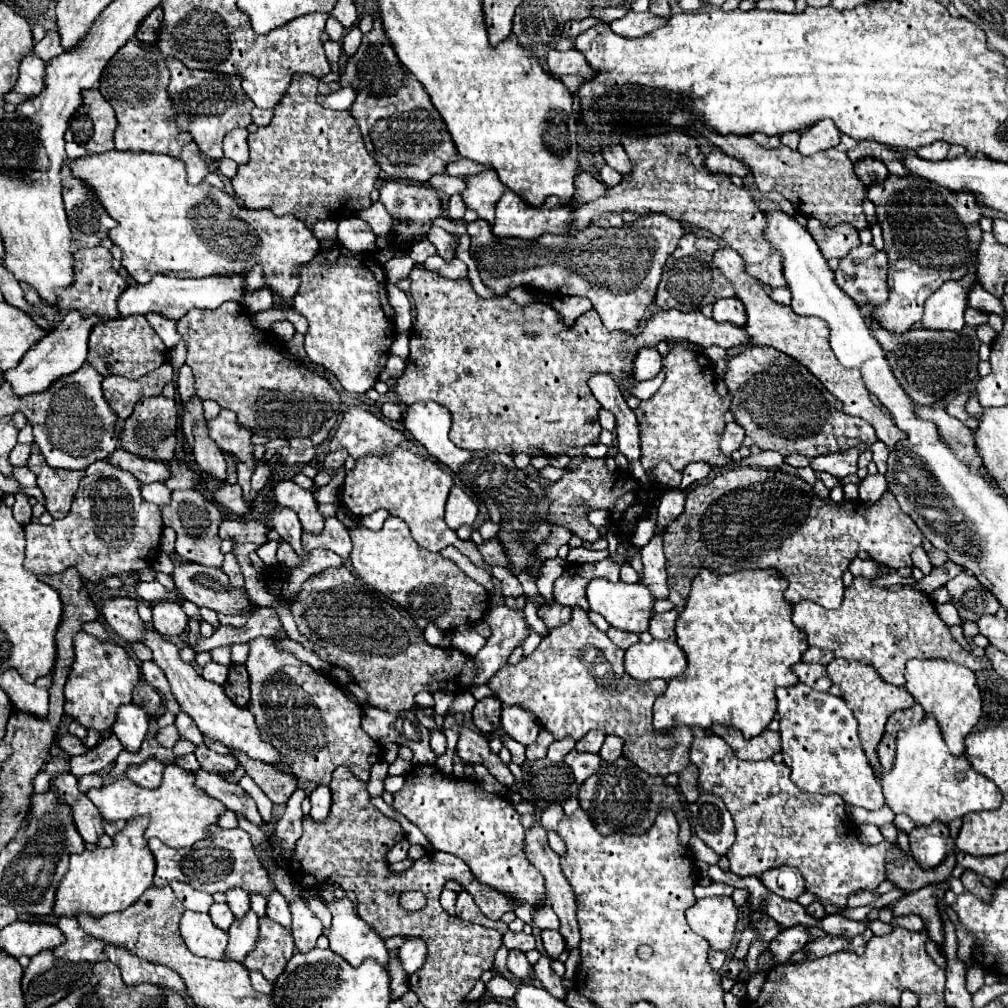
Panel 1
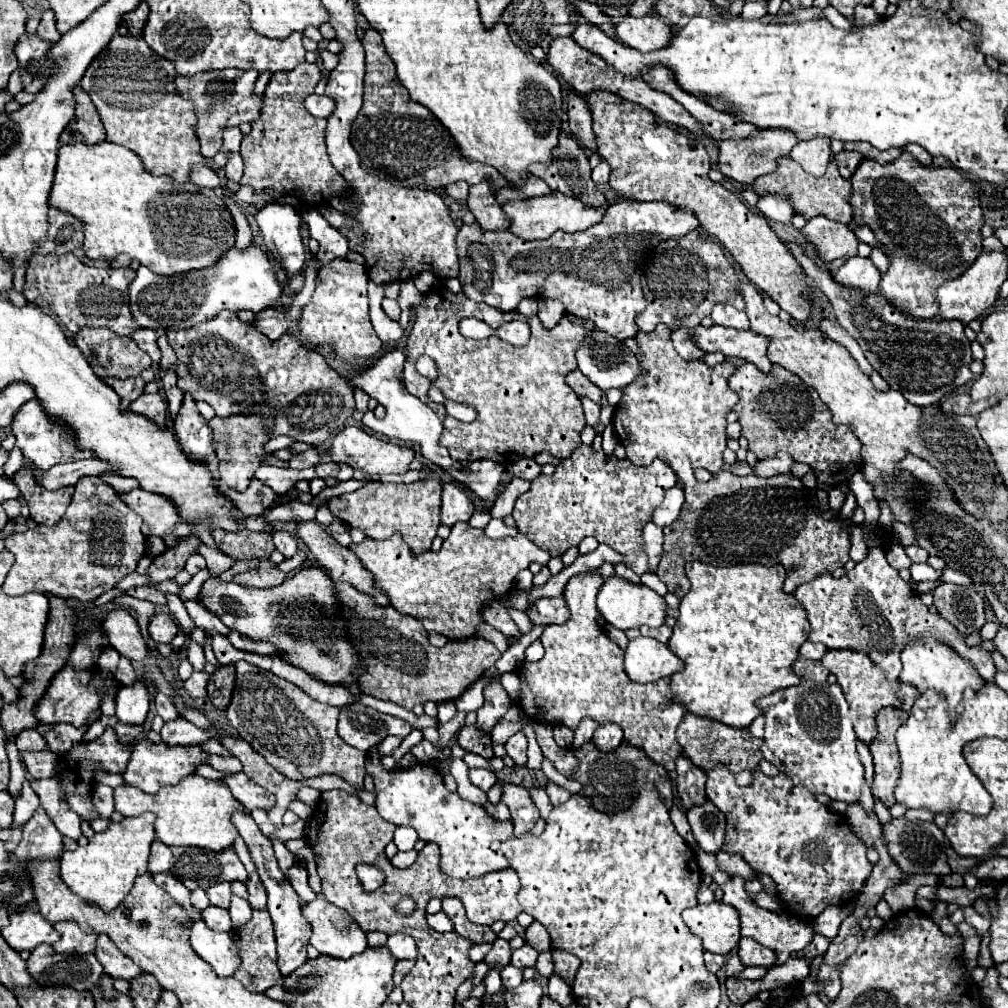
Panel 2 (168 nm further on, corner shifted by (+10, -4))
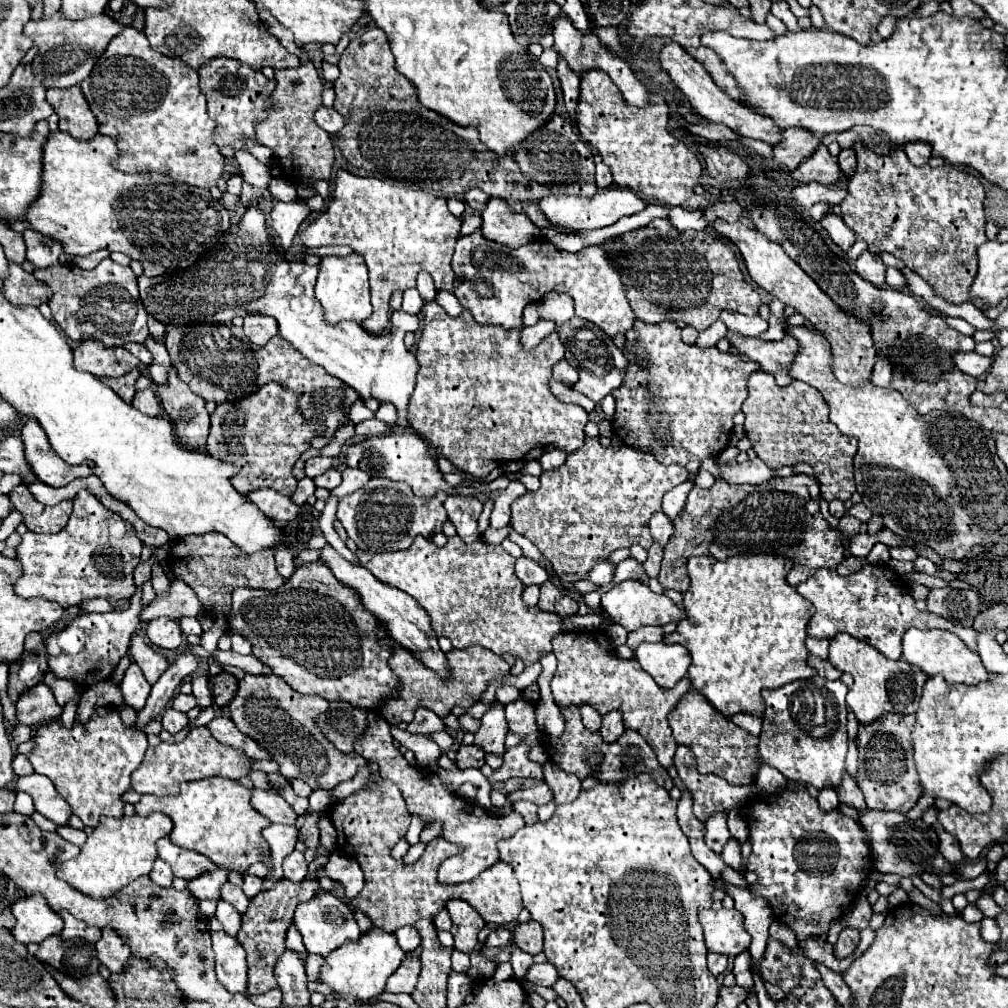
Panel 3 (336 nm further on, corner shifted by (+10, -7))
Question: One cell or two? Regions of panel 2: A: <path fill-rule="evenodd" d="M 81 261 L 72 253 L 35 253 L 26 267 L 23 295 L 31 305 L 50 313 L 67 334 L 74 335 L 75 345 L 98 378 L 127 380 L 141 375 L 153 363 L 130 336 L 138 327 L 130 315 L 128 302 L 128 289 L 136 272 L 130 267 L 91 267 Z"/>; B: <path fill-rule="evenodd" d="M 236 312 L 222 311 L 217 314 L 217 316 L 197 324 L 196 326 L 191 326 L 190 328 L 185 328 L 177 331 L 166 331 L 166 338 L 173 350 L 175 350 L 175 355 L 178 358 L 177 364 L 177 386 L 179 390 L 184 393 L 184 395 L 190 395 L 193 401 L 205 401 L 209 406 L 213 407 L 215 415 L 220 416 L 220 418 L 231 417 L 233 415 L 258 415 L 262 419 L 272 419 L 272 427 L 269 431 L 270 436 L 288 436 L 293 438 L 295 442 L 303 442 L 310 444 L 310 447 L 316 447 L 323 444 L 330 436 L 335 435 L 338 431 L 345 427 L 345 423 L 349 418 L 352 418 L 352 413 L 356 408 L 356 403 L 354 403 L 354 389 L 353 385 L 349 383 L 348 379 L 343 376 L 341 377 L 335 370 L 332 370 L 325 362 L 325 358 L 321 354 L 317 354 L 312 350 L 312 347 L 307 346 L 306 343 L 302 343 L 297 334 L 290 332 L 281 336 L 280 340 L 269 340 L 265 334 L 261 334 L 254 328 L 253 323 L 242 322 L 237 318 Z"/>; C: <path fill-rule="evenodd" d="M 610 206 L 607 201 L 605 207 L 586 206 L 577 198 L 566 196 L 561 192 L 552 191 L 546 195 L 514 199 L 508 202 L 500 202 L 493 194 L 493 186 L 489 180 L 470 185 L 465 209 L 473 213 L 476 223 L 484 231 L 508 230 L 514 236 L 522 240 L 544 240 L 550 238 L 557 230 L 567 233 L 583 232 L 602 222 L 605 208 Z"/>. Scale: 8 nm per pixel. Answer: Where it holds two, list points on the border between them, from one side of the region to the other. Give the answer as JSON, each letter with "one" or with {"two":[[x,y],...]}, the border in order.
{"A":{"two":[[74,335],[83,326],[104,326],[121,335],[129,335]]},"B":"one","C":{"two":[[501,202],[501,210],[509,221],[505,227],[506,229]]}}

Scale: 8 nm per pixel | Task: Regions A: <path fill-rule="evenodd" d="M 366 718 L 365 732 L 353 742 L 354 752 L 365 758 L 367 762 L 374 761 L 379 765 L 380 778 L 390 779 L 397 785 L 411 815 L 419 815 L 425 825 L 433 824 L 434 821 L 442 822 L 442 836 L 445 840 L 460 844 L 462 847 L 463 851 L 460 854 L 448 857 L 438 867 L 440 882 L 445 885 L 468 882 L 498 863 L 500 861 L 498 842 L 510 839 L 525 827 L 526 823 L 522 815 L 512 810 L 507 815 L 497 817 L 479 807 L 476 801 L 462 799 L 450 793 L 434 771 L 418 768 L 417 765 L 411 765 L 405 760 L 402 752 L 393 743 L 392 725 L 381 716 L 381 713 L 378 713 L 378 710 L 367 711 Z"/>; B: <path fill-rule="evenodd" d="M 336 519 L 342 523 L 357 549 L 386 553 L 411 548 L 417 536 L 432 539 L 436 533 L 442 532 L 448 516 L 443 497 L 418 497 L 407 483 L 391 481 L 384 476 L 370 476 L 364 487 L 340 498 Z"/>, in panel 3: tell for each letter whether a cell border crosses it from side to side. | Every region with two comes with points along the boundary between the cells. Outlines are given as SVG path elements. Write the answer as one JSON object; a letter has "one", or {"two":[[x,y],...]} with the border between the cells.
{"A":"one","B":"one"}

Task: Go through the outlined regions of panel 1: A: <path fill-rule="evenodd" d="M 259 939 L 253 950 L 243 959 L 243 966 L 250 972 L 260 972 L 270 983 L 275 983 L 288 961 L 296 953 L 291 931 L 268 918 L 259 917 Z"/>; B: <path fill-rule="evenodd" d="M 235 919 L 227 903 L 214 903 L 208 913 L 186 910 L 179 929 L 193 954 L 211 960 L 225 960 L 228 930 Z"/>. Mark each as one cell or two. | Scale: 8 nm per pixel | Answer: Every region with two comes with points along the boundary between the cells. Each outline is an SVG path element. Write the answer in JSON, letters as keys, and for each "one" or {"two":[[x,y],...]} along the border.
{"A":"one","B":{"two":[[208,912],[210,919],[219,928],[227,931]]}}

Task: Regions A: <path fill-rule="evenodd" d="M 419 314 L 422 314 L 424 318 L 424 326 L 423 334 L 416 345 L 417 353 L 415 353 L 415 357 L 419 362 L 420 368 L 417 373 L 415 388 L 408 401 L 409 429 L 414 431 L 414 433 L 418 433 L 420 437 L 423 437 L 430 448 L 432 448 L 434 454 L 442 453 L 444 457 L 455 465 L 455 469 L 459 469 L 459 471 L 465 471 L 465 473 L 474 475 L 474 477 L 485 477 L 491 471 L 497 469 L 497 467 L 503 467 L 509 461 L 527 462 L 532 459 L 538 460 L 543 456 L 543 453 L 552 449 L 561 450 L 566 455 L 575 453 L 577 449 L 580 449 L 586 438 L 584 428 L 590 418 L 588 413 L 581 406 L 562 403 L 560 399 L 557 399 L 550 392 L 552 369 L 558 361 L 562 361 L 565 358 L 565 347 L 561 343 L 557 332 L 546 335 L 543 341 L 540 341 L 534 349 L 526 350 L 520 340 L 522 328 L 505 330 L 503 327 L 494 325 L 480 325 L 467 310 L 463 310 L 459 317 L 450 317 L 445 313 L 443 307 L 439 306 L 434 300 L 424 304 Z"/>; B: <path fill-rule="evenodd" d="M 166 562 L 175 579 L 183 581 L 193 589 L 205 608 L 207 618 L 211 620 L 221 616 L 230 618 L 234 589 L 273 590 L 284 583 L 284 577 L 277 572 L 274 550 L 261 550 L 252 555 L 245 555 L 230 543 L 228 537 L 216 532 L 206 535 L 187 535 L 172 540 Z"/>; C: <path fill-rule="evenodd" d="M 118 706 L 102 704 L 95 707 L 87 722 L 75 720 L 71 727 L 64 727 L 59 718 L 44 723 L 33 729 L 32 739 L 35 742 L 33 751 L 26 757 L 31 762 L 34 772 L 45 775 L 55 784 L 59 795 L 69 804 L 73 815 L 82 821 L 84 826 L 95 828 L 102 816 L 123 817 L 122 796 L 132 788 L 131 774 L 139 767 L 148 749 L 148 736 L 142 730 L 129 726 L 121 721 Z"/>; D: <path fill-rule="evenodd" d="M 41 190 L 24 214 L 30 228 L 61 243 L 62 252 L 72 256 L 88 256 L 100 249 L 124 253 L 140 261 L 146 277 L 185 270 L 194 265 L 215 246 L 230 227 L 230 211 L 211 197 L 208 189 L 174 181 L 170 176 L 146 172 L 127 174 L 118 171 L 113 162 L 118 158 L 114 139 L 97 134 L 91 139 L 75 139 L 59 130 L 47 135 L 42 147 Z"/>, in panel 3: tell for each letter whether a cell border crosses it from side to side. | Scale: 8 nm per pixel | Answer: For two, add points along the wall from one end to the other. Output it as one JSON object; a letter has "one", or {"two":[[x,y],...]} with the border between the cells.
{"A":"one","B":"one","C":"one","D":"one"}

